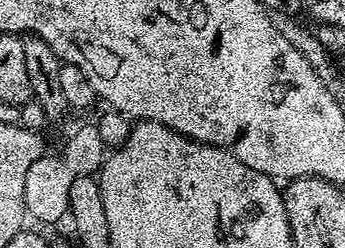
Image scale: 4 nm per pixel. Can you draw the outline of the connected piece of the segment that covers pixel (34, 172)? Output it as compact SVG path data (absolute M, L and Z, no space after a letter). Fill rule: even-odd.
M97 124L82 125L70 138L66 141L66 150L59 157L50 157L51 155L43 155L40 159L36 159L36 163L32 163L32 167L28 167L28 175L24 175L24 203L26 204L27 214L31 218L34 217L38 221L58 221L62 216L66 217L69 205L69 192L72 183L75 183L78 176L94 175L102 168L103 161L108 156L108 147L100 139L100 131Z

